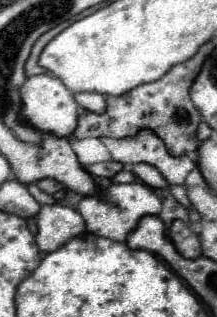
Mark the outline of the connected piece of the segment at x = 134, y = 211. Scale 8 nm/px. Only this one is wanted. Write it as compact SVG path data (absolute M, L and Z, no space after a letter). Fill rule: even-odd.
M131 182L131 184L111 184L107 190L101 190L99 194L85 196L79 206L79 214L83 216L87 224L87 232L125 242L129 232L137 228L137 222L143 216L157 216L161 212L161 200L153 194L153 190L141 182Z

